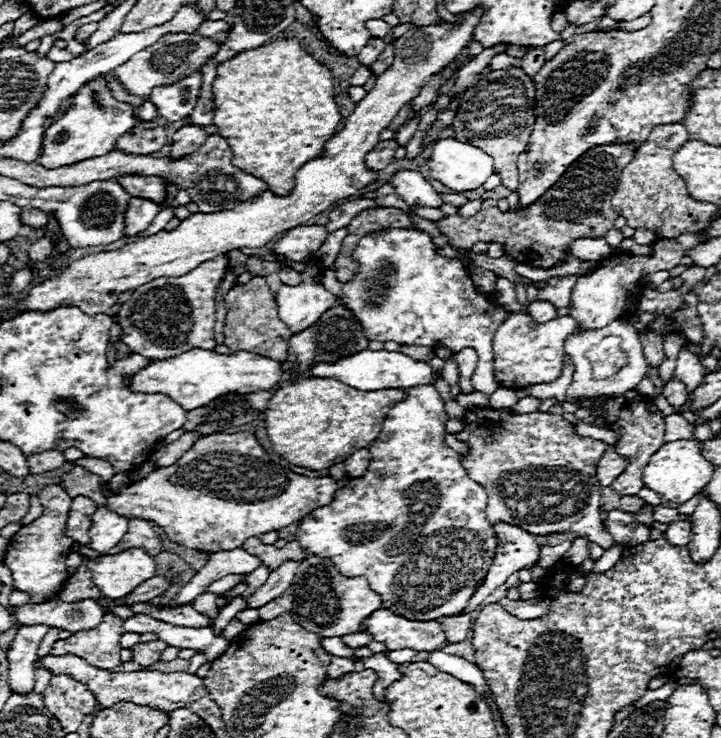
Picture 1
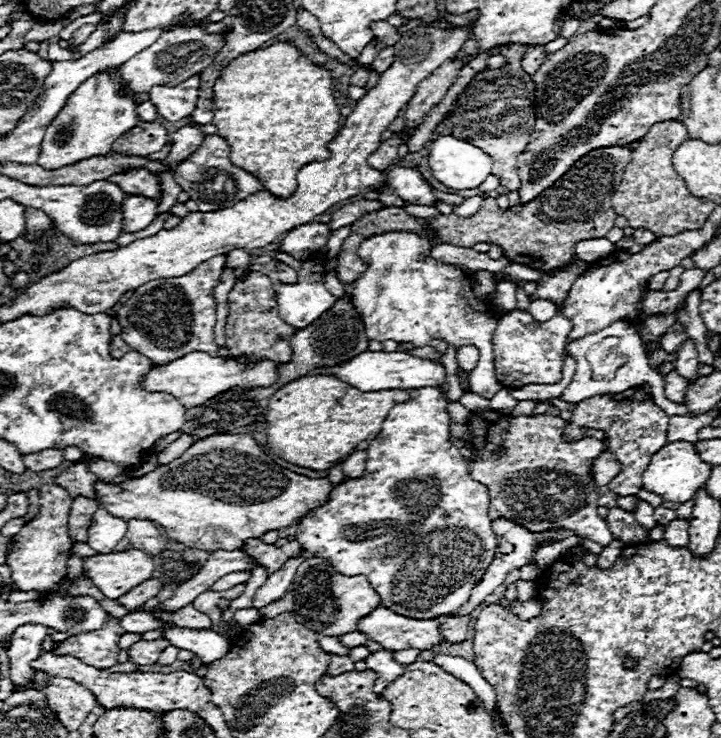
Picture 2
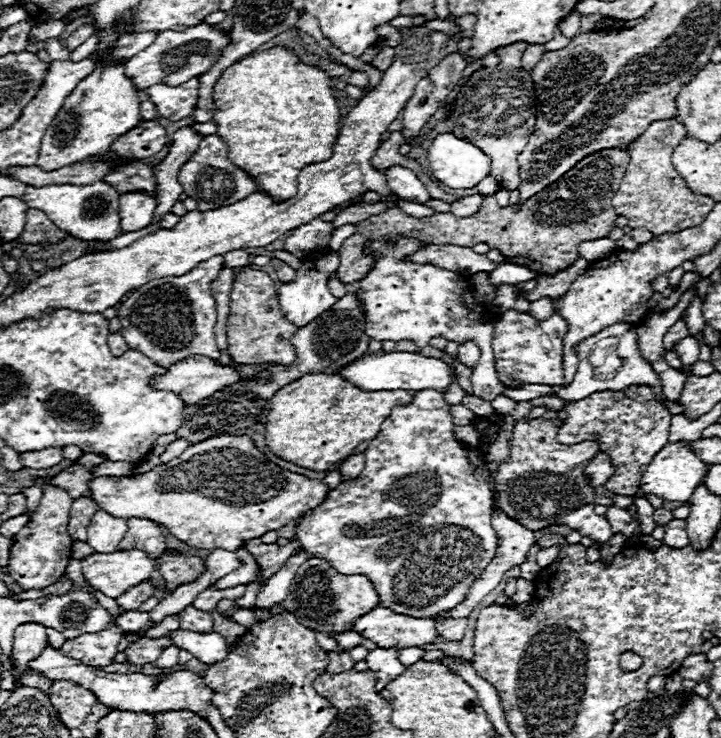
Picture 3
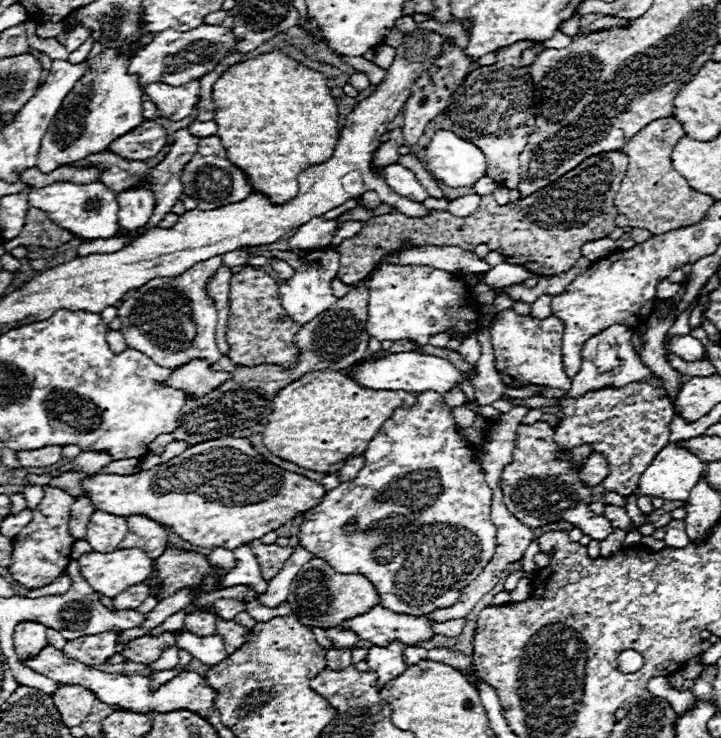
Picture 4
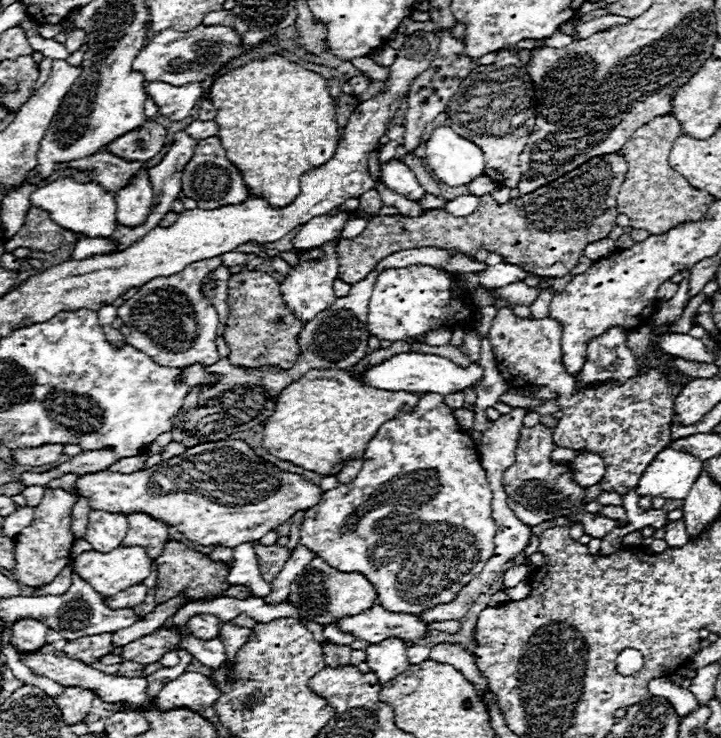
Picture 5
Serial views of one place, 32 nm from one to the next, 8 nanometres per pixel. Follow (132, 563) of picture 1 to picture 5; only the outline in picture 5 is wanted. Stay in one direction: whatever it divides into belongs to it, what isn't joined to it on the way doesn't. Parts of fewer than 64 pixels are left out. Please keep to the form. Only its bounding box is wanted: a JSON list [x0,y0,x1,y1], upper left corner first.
[76,546,152,596]

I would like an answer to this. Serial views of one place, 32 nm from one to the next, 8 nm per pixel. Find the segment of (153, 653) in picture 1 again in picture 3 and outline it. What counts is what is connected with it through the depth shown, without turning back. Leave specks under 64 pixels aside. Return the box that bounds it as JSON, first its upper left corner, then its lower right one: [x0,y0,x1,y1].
[124,636,172,664]

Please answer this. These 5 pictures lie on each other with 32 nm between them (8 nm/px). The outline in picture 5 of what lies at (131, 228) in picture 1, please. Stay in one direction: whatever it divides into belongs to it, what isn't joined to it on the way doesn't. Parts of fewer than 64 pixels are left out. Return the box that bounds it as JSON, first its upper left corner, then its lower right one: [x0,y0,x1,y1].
[116,172,152,228]

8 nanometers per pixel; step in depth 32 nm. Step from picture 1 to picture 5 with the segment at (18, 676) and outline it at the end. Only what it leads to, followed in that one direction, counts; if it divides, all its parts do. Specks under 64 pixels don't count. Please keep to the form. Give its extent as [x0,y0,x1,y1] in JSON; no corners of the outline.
[12,620,48,654]

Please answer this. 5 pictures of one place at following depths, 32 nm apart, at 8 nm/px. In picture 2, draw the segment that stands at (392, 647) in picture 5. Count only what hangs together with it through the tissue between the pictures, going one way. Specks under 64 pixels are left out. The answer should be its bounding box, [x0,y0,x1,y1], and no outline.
[366,650,404,696]

